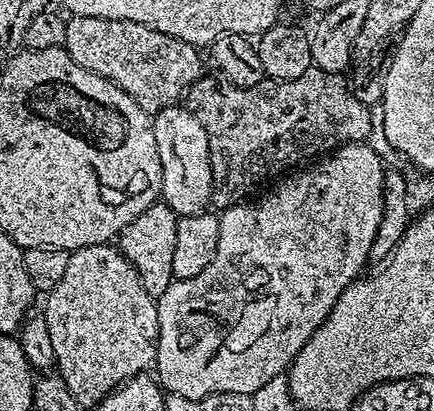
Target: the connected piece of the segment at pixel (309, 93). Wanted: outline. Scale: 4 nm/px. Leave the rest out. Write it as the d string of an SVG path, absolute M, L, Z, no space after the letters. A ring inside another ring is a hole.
M314 66L305 74L301 74L301 78L292 80L265 78L257 86L248 88L233 86L233 82L223 79L218 74L200 76L196 84L187 89L185 104L195 115L197 122L205 126L205 134L209 138L209 162L213 170L211 204L219 210L229 208L233 204L242 204L254 193L251 191L258 184L265 183L270 176L278 177L320 154L334 152L346 144L364 143L371 135L372 109L366 104L357 102L354 87L348 81L346 84L343 79L344 77L338 72L326 72Z

